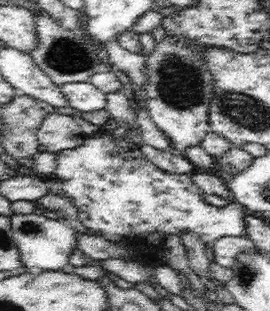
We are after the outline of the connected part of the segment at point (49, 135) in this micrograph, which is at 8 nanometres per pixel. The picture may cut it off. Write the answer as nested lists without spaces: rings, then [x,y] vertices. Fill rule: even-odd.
[[[61,113],[47,114],[36,131],[38,143],[53,153],[81,145],[87,136],[75,118]]]

